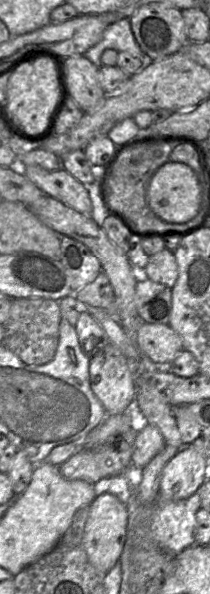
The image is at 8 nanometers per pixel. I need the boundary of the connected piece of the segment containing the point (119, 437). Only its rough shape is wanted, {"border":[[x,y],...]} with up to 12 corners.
{"border":[[122,428],[59,466],[69,480],[95,484],[132,465],[137,434]]}

